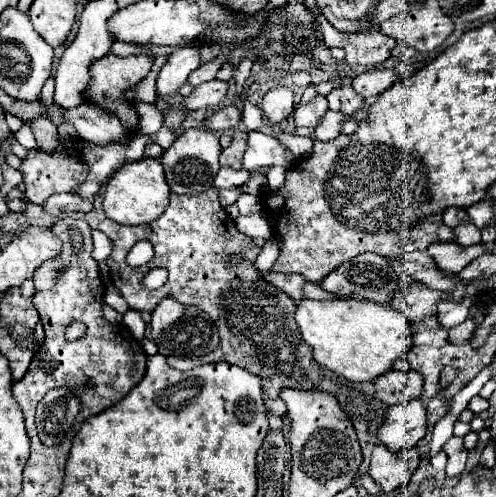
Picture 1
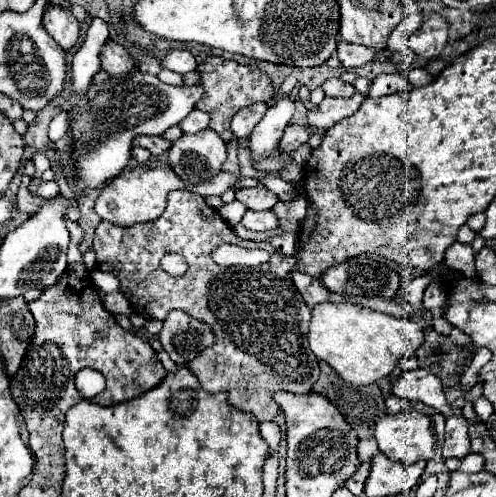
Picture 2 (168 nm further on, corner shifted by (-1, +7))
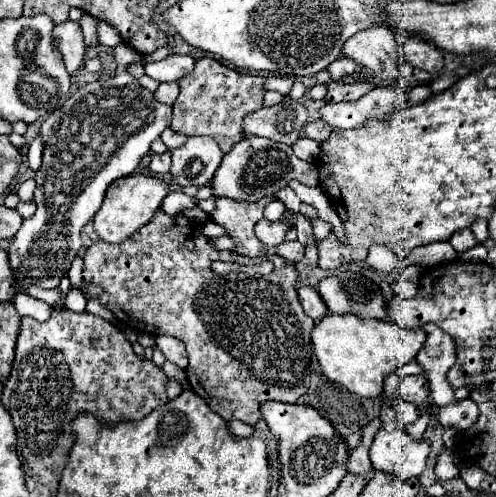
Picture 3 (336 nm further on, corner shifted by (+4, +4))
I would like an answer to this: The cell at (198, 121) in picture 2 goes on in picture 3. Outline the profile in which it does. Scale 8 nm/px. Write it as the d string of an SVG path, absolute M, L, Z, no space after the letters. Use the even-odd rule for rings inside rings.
M170 128L164 130L164 134L160 134L160 138L164 140L166 148L168 150L174 150L174 148L180 148L184 142L186 142L186 136L180 136L180 134L174 134Z

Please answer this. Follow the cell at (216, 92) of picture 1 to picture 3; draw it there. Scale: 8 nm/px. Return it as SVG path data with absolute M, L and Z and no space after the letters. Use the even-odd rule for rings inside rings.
M116 68L110 80L104 80L104 82L96 80L78 88L66 100L66 106L62 104L60 108L50 112L50 116L42 122L42 128L40 128L44 154L42 154L42 166L34 176L36 214L22 222L8 250L10 266L22 288L30 284L36 284L40 288L60 286L60 280L68 274L72 260L78 256L82 248L80 232L84 224L88 224L98 212L98 208L102 206L106 188L116 178L128 176L138 168L140 158L148 154L152 140L156 140L170 126L170 118L172 118L172 106L156 104L156 100L152 100L152 92L142 88L138 80L130 76L124 68Z

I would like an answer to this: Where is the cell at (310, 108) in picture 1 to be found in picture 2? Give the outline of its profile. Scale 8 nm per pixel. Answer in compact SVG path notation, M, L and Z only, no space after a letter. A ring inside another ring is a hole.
M357 93L351 99L339 99L339 97L325 97L313 111L307 111L307 123L309 127L319 127L319 129L329 129L333 127L337 121L353 115L359 105L361 105L363 97Z

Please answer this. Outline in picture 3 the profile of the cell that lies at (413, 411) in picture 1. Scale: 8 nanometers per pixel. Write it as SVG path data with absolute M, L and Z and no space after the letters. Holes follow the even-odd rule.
M382 405L380 412L380 419L382 425L372 442L372 448L370 448L370 462L374 466L374 470L380 470L380 472L390 472L394 474L398 480L410 480L410 478L418 478L426 466L426 456L430 452L430 442L426 442L424 438L422 440L412 440L404 426L397 420L395 411L392 405Z

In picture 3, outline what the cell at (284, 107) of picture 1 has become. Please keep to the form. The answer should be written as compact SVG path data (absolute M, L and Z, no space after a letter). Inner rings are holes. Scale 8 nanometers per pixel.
M246 136L236 144L222 160L222 166L212 178L212 194L216 198L232 198L236 202L256 202L264 196L274 196L280 188L288 186L288 180L300 180L306 186L318 186L318 166L298 160L290 146L264 140L260 136Z

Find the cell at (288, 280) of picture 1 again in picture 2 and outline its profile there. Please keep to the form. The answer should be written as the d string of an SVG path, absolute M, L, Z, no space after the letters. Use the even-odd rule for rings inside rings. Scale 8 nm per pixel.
M291 271L289 277L291 277L291 281L295 283L295 287L299 289L301 297L305 299L305 303L307 303L309 309L311 309L313 305L317 305L317 303L329 301L329 295L331 295L331 293L329 293L329 289L327 289L317 277L309 277L309 275L301 273L301 271Z

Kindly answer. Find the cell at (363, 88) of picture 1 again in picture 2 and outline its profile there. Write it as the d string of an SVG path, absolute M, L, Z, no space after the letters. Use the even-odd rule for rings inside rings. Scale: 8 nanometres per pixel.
M413 67L413 69L407 69L405 75L407 75L407 79L411 81L413 87L425 85L425 83L429 83L429 81L433 79L433 75L429 75L425 69L415 69L415 67Z

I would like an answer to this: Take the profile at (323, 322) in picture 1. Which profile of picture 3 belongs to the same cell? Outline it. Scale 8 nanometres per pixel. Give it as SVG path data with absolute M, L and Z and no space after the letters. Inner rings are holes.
M328 314L312 330L312 346L322 372L332 382L342 384L362 398L378 398L382 394L384 378L414 360L424 342L426 332L422 328L404 330L394 322L364 320L352 314Z

